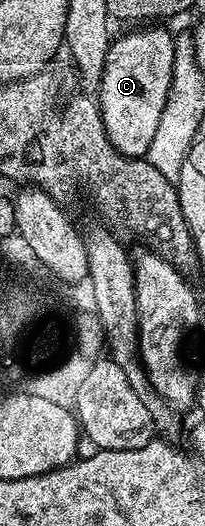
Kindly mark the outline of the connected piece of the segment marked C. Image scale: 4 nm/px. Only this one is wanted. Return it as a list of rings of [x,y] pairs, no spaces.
[[[140,27],[131,28],[131,29],[134,29],[131,31],[131,33],[126,33],[123,35],[123,37],[115,36],[113,38],[113,40],[111,40],[110,50],[108,51],[108,55],[106,56],[106,62],[104,63],[104,75],[102,76],[102,86],[98,88],[98,92],[96,94],[96,104],[97,104],[98,108],[102,110],[102,130],[104,130],[104,132],[106,132],[106,137],[112,143],[112,147],[114,148],[114,151],[116,153],[122,154],[122,156],[127,159],[145,158],[146,152],[148,151],[148,147],[152,147],[152,138],[156,135],[156,127],[160,123],[160,114],[162,114],[162,112],[164,112],[164,103],[168,99],[168,91],[170,90],[170,84],[172,83],[172,67],[174,66],[174,43],[176,40],[175,34],[173,34],[173,35],[170,34],[169,31],[166,29],[136,29],[136,28],[140,28]]]

